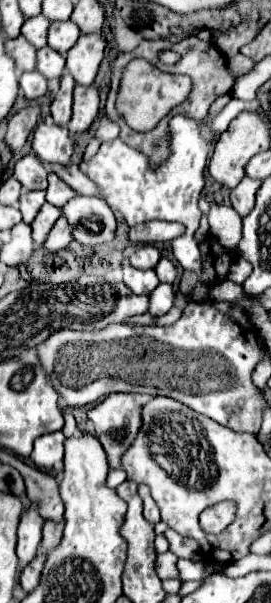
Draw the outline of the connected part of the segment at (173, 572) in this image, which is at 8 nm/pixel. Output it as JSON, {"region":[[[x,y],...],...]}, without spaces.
{"region":[[[173,552],[159,554],[155,566],[157,566],[157,576],[159,576],[161,580],[169,580],[169,578],[181,580],[181,578],[179,578],[179,570],[177,570],[177,556],[175,556]]]}

